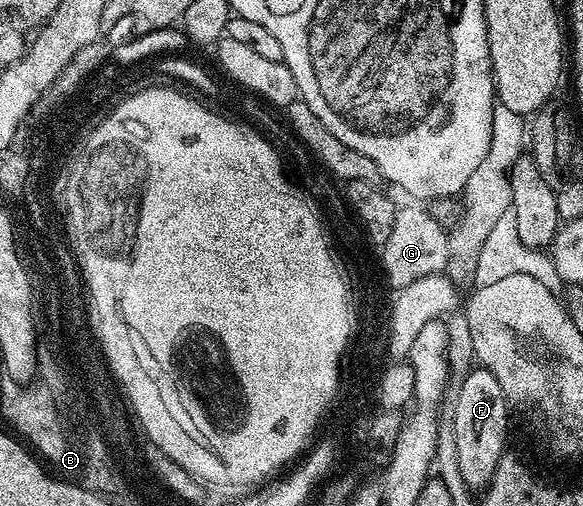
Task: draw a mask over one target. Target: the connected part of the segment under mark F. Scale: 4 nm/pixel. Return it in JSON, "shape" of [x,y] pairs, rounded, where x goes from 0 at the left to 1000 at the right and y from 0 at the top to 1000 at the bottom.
{"shape":[[[815,725],[792,759],[782,804],[784,909],[791,943],[798,958],[810,968],[834,968],[847,947],[856,909],[871,877],[868,872],[873,806],[868,785],[846,739],[832,727]]]}

